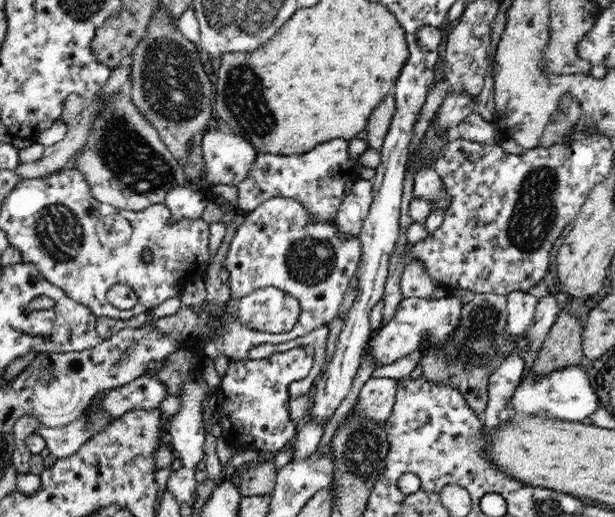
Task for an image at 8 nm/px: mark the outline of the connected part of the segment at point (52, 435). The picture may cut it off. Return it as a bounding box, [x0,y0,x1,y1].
[32,396,114,458]

